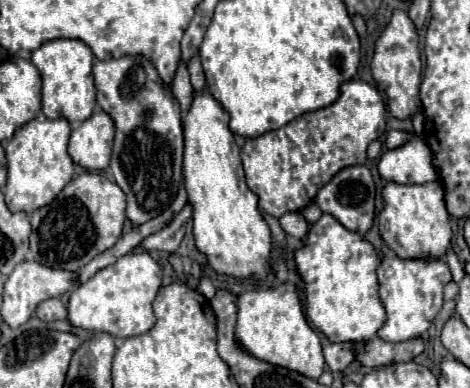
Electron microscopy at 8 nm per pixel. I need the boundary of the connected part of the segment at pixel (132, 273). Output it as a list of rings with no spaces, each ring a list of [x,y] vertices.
[[[134,251],[120,257],[114,265],[100,269],[86,283],[72,291],[68,303],[68,321],[88,331],[106,331],[114,337],[136,337],[154,327],[152,301],[162,285],[162,267],[146,253]]]

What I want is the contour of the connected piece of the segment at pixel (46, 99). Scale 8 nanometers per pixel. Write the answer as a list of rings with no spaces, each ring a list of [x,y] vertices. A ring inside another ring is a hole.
[[[54,39],[40,45],[36,51],[32,51],[32,63],[38,67],[42,79],[42,113],[48,119],[66,117],[70,123],[80,123],[88,119],[96,105],[96,87],[92,77],[92,65],[94,65],[94,53],[90,47],[80,39]]]

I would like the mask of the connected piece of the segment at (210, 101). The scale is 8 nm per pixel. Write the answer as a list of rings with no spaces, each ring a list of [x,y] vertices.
[[[194,91],[184,125],[184,187],[192,205],[196,247],[218,273],[234,277],[266,277],[270,263],[270,229],[258,211],[258,197],[248,189],[240,161],[240,147],[228,127],[230,115],[208,93]]]

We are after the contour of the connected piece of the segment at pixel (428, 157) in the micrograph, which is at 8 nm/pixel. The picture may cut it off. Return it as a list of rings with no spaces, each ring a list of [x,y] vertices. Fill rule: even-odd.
[[[412,135],[404,145],[386,151],[380,157],[378,171],[382,179],[406,185],[440,179],[440,173],[432,159],[432,149],[420,135]]]

